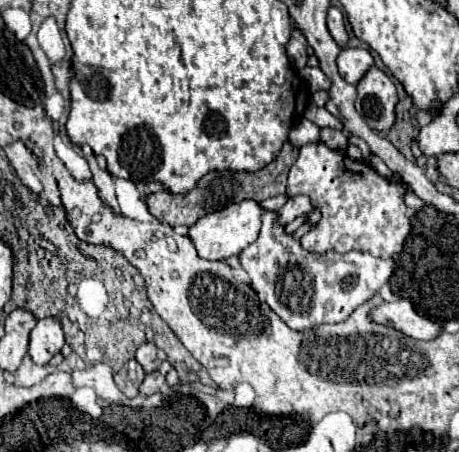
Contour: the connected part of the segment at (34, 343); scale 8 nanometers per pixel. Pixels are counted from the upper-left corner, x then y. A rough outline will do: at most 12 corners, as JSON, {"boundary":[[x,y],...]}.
{"boundary":[[55,318],[37,320],[29,338],[29,356],[47,364],[65,344]]}

